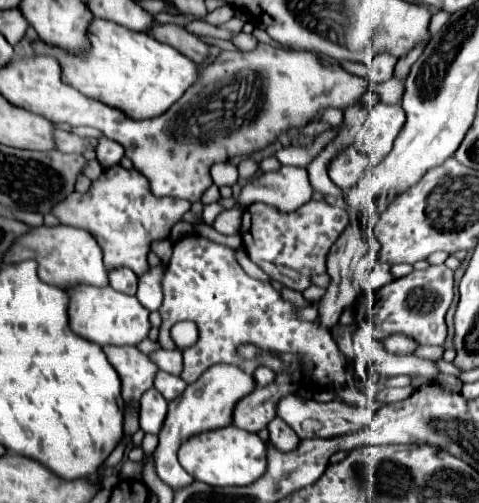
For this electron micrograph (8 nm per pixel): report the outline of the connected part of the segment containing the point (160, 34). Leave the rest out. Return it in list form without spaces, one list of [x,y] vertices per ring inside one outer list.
[[[155,24],[151,26],[149,34],[159,42],[165,42],[191,58],[195,64],[203,64],[209,58],[209,46],[193,32],[187,32],[183,26],[177,24]]]

